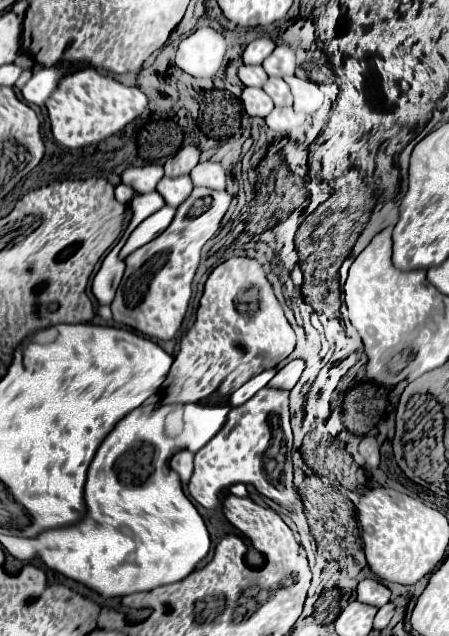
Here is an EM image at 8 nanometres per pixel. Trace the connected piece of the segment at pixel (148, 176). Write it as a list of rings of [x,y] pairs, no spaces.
[[[146,164],[146,166],[130,166],[126,168],[120,178],[122,184],[132,186],[136,192],[146,194],[146,192],[154,192],[158,180],[164,176],[164,170],[160,164]]]

